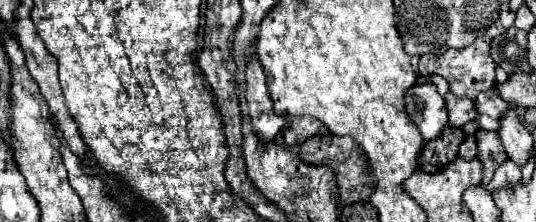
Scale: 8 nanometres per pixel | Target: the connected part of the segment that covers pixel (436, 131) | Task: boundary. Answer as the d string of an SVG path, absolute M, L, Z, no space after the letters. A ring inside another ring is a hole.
M433 83L413 85L405 95L405 107L425 141L441 137L443 129L449 125L445 99L437 93Z

